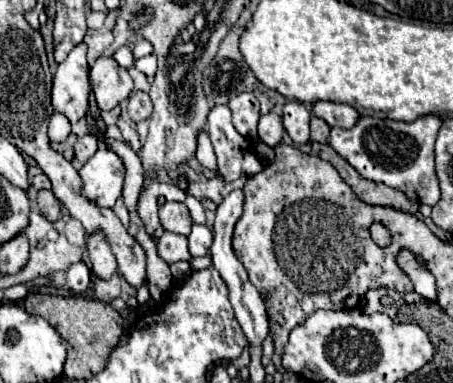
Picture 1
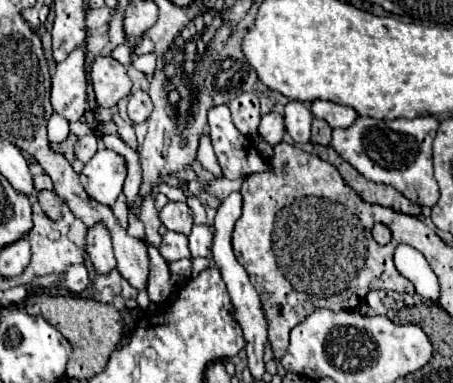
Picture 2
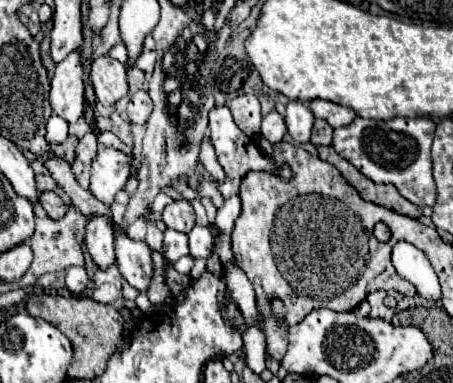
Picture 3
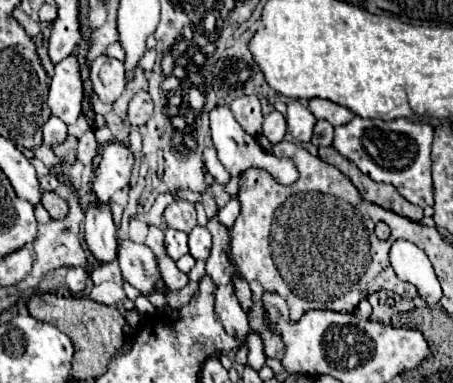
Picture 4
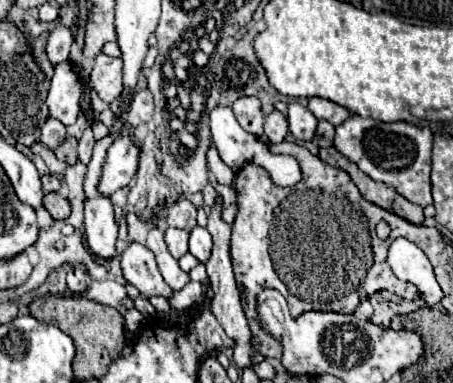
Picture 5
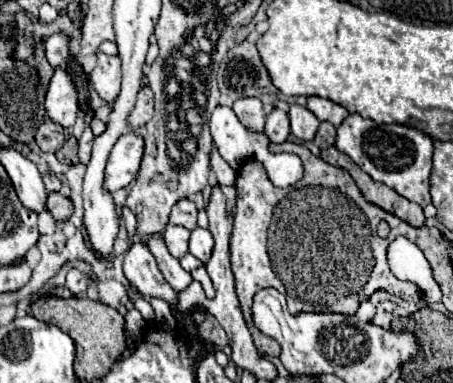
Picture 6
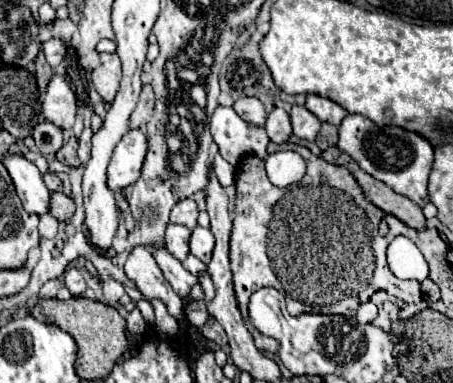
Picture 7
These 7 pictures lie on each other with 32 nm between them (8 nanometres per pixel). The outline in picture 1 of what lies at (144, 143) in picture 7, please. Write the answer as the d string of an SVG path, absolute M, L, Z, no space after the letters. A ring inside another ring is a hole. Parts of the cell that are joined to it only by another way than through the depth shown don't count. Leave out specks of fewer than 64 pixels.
M98 148L98 152L80 170L80 176L84 180L82 194L94 200L98 206L112 208L122 194L124 172L124 162L116 152Z

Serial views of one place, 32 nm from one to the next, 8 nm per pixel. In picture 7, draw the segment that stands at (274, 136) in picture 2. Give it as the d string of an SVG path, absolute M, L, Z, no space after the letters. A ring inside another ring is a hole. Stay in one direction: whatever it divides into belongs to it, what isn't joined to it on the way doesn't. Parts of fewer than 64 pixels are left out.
M276 106L270 114L268 114L268 120L266 120L266 132L268 132L268 138L274 142L274 144L282 144L286 142L290 136L292 136L292 124L290 124L290 116L284 108Z

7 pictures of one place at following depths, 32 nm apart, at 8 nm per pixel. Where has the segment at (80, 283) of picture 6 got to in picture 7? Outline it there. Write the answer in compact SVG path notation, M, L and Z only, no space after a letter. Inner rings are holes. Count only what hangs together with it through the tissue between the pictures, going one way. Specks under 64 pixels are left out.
M68 268L66 274L64 274L64 282L66 282L66 288L70 290L72 296L84 296L84 292L86 292L86 282L84 282L84 276L82 276L80 270Z

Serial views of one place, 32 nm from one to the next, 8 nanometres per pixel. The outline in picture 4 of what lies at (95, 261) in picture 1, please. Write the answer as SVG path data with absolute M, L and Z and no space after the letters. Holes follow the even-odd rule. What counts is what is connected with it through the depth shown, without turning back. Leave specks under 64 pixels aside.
M96 200L86 208L84 220L84 238L98 262L112 262L118 248L118 226L112 220L112 210L108 202Z

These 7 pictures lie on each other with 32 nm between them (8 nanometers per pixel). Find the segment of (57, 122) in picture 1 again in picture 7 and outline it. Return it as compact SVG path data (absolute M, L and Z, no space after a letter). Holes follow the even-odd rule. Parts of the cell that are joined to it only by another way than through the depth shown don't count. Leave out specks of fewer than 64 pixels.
M50 122L36 124L36 128L32 130L32 138L42 154L54 154L62 148L62 130Z

